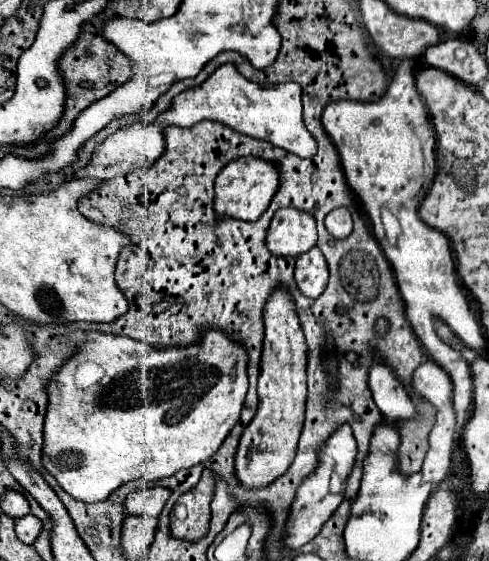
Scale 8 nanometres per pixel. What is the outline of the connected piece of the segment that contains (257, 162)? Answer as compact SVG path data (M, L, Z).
M252 155L234 159L216 177L216 199L214 199L216 215L218 217L230 215L242 221L256 221L268 209L278 187L280 187L280 173L274 163Z

